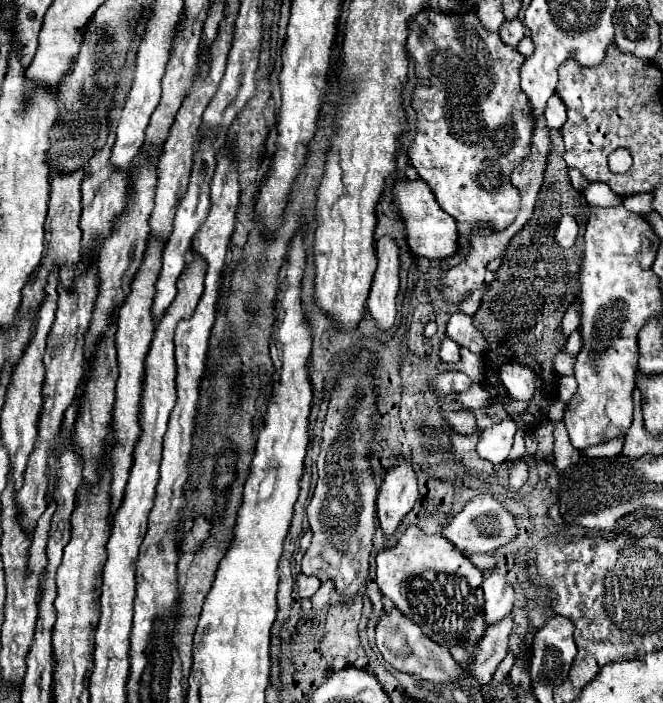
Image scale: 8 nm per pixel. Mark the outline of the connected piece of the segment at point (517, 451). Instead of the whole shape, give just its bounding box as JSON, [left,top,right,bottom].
[504,429,528,465]

